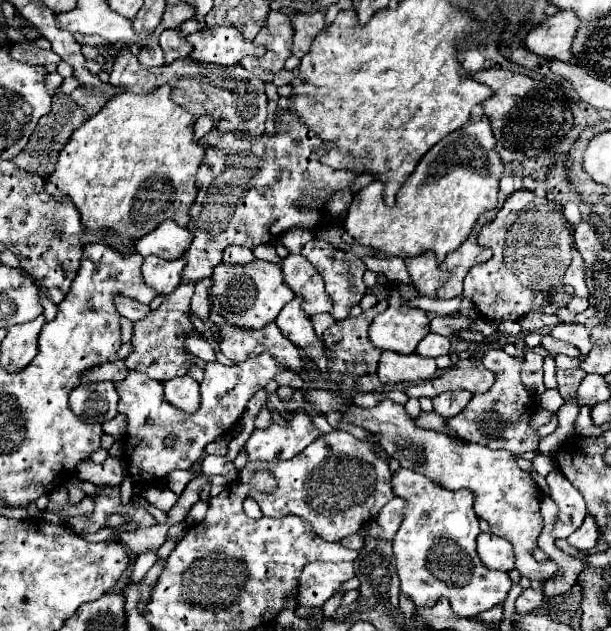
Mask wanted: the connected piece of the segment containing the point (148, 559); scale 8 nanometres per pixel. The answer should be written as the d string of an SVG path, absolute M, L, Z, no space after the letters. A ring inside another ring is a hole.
M146 550L142 554L138 554L136 558L136 564L134 564L134 572L136 576L130 576L130 582L136 582L136 580L142 580L146 576L146 572L158 562L158 554L156 550Z

